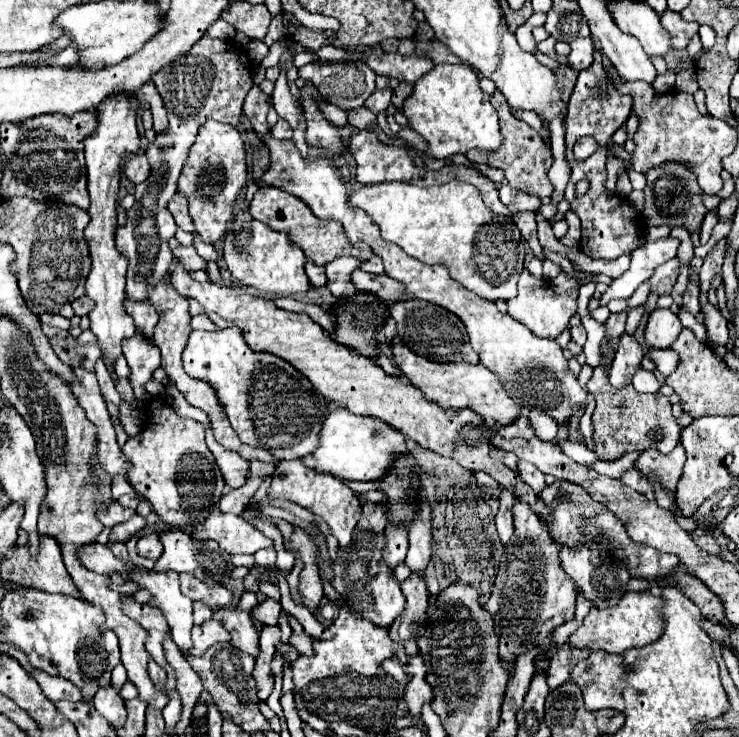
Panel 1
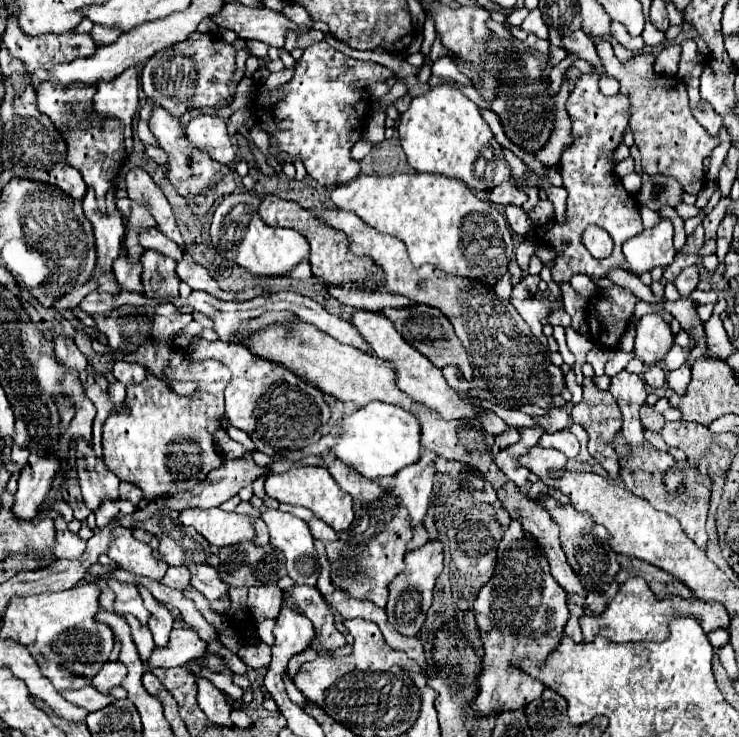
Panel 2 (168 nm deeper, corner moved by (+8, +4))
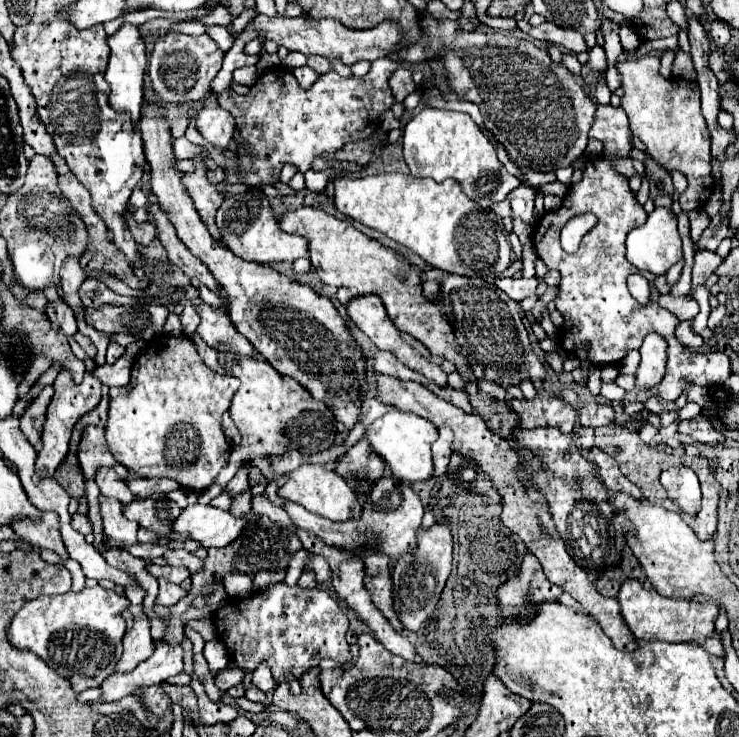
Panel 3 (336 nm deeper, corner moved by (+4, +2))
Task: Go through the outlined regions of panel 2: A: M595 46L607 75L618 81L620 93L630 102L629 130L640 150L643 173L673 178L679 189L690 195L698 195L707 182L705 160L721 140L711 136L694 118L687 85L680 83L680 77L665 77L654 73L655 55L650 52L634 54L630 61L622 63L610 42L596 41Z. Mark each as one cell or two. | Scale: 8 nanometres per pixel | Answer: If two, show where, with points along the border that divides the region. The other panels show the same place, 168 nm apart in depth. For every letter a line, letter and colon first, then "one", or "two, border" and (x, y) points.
A: one

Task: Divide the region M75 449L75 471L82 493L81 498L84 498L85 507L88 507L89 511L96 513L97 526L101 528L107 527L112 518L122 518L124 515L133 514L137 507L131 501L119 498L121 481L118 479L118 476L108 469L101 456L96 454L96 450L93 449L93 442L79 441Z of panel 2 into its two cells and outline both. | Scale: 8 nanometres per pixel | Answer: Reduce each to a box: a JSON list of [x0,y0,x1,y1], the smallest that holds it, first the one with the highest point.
[[75,441,121,512],[96,498,137,527]]

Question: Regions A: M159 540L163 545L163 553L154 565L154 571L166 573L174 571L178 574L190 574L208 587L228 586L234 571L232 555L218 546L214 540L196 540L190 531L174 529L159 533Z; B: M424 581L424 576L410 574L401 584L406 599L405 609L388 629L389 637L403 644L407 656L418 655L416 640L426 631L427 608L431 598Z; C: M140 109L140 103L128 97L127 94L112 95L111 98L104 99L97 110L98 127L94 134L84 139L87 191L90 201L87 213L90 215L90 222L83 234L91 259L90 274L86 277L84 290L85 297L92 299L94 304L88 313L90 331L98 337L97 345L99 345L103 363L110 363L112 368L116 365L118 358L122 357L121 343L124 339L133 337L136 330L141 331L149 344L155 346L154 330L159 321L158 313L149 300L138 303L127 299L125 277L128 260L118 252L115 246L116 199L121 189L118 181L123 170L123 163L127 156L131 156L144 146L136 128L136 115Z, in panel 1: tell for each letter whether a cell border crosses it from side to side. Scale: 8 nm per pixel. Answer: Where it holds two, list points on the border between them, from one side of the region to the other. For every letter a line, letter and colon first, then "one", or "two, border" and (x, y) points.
A: one
B: one
C: two, border (126, 297), (123, 303), (124, 310), (132, 319), (137, 329)

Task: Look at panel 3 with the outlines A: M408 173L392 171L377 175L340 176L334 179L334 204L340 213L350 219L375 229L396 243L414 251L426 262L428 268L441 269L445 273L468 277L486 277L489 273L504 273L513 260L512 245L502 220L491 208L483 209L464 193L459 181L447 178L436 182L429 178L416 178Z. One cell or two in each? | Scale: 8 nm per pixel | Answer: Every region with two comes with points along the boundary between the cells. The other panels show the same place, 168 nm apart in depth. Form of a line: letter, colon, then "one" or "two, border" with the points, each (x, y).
A: one

